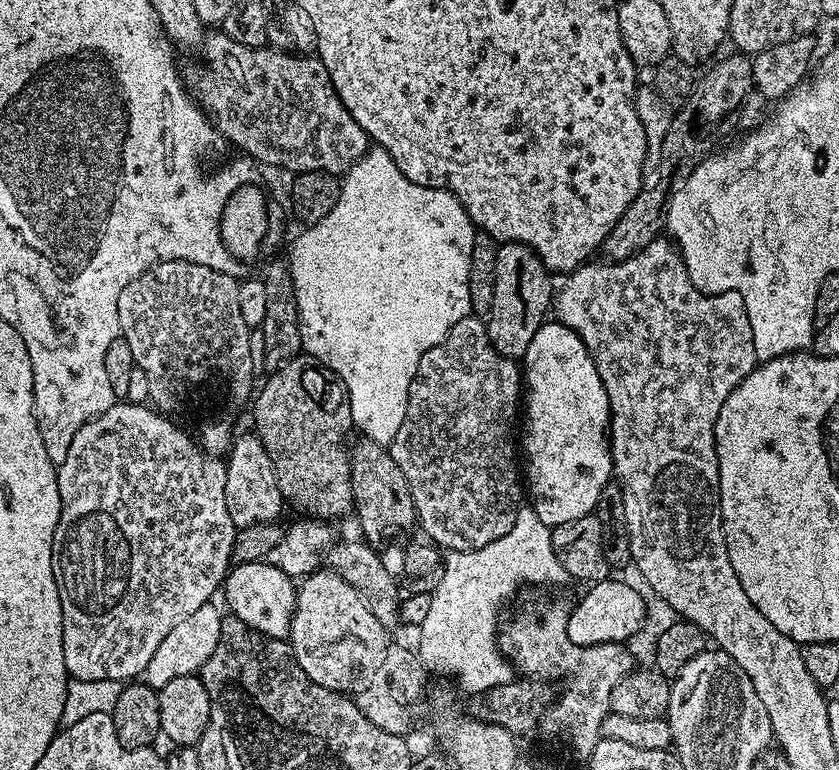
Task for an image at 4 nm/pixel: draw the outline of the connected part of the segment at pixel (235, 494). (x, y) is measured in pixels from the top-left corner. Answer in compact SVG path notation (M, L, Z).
M248 430L245 436L237 435L233 439L226 463L226 510L230 510L230 518L236 523L237 529L279 521L286 501L278 490L278 478L272 469L270 454L266 454L266 446L262 446L255 431Z

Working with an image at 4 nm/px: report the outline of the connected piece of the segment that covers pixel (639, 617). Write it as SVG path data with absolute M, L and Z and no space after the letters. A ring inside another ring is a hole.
M597 580L568 614L568 637L578 646L624 644L644 624L644 596L624 580Z

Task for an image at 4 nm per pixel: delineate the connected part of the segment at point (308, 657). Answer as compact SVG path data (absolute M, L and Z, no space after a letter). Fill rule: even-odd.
M313 571L303 581L305 584L299 585L296 612L292 616L292 629L288 631L287 639L293 658L315 684L340 690L343 684L351 682L356 668L379 661L386 647L386 630L378 618L370 614L354 586L347 584L337 572L323 571Z

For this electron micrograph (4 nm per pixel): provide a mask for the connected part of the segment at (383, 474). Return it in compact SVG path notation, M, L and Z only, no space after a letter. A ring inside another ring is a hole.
M360 438L357 441L356 445L351 445L348 458L354 516L360 521L361 537L367 538L373 545L381 546L387 540L417 527L414 498L402 470L398 470L398 462L394 462L391 451L373 440Z

